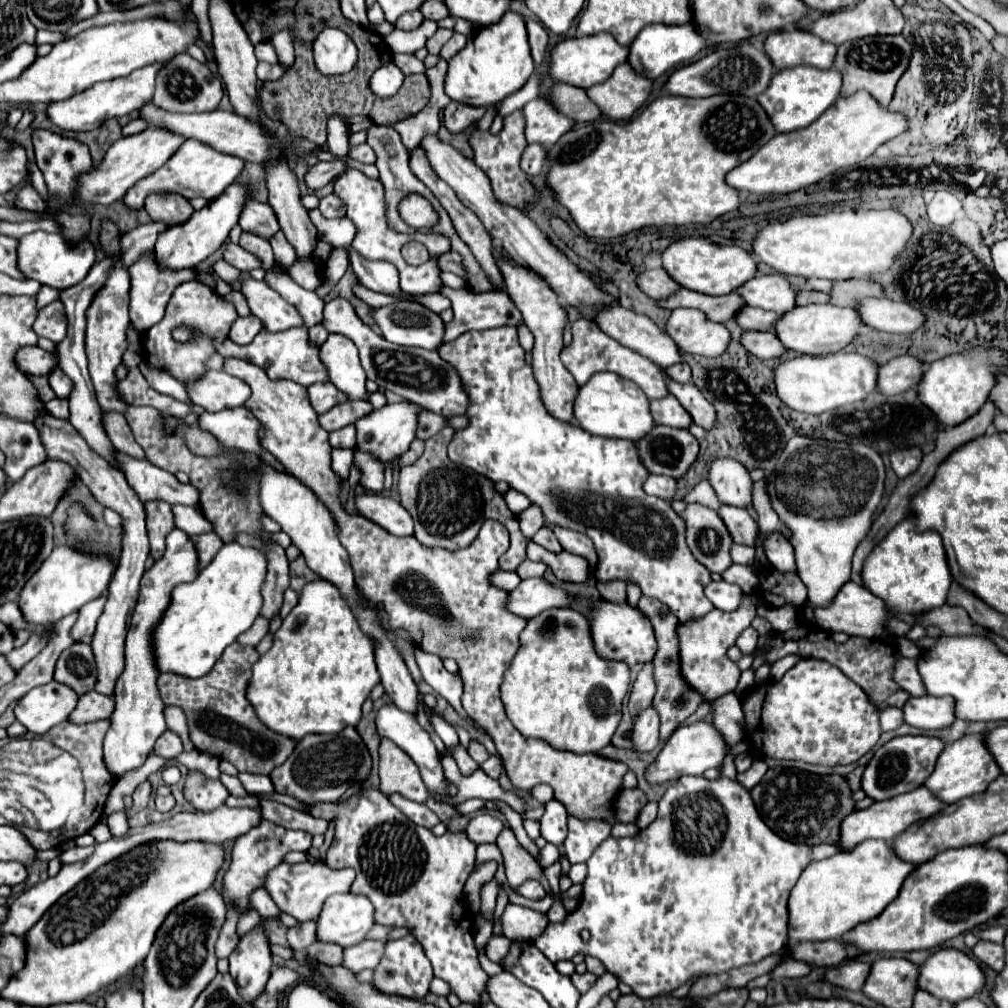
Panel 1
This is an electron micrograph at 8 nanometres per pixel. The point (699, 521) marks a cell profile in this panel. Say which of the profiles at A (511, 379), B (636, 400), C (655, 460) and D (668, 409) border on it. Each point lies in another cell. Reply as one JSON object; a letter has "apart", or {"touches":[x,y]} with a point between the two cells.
{"A":{"touches":[689,548]},"B":"apart","C":"apart","D":"apart"}

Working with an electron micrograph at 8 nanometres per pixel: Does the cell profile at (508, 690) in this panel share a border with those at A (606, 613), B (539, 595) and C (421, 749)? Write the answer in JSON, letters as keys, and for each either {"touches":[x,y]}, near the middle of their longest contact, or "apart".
{"A":{"touches":[597,653]},"B":{"touches":[546,610]},"C":"apart"}

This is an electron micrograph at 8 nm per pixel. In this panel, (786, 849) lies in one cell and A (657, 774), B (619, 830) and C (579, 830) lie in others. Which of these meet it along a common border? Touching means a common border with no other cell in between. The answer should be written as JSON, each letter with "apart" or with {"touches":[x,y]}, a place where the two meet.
{"A":{"touches":[687,774]},"B":{"touches":[626,836]},"C":{"touches":[596,848]}}

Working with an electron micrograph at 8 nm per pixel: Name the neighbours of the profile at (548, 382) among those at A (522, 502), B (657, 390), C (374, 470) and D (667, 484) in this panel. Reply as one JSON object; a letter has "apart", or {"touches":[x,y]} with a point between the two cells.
{"A":"apart","B":{"touches":[567,368]},"C":"apart","D":"apart"}

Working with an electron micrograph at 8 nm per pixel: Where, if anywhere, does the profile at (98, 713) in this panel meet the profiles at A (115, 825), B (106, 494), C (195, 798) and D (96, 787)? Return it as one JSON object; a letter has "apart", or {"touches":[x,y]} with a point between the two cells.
{"A":"apart","B":{"touches":[102,694]},"C":"apart","D":{"touches":[86,722]}}

